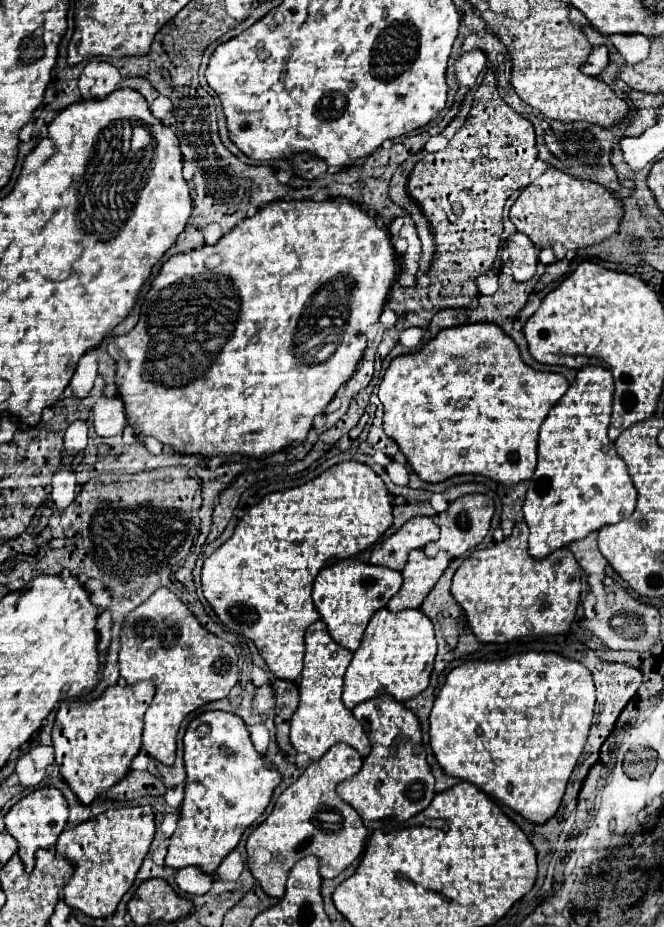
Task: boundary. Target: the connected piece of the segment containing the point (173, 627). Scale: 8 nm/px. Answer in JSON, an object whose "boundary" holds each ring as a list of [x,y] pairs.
{"boundary":[[[159,588],[149,596],[149,600],[145,600],[141,606],[137,606],[123,622],[119,672],[127,684],[137,684],[141,680],[149,680],[157,686],[155,698],[145,712],[143,750],[151,758],[171,766],[175,762],[175,748],[177,748],[175,740],[177,740],[177,730],[179,730],[183,718],[207,702],[225,698],[231,692],[231,688],[237,684],[237,652],[229,642],[209,634],[195,620],[191,610],[169,588]]]}

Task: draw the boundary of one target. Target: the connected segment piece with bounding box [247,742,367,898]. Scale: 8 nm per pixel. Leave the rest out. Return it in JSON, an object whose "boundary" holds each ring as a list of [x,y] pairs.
{"boundary":[[[339,742],[331,746],[277,798],[267,820],[251,832],[247,840],[247,866],[267,894],[283,896],[287,872],[303,856],[317,856],[321,876],[335,878],[363,852],[367,828],[361,816],[335,794],[335,786],[357,774],[361,766],[363,758],[349,744]]]}

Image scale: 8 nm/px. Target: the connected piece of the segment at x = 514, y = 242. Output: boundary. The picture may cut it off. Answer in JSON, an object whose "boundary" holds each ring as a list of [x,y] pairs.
{"boundary":[[[515,232],[509,242],[505,244],[503,248],[503,254],[501,254],[503,262],[511,266],[513,270],[513,278],[517,282],[527,282],[531,280],[531,276],[535,274],[537,270],[537,248],[533,246],[533,242],[521,234],[521,232]]]}

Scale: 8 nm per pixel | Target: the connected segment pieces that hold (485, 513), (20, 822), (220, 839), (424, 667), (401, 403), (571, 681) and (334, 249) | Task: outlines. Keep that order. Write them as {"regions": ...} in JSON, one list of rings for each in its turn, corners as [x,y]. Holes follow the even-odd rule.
{"regions":[[[[467,494],[467,496],[461,496],[457,498],[455,502],[449,504],[449,508],[445,512],[441,512],[437,516],[437,524],[441,528],[441,538],[437,542],[429,542],[425,544],[423,552],[427,556],[435,556],[439,550],[445,550],[449,556],[457,558],[461,554],[465,554],[467,550],[475,548],[477,544],[483,542],[485,534],[489,532],[489,526],[491,526],[491,518],[493,518],[493,512],[495,512],[495,504],[489,496],[485,494]]],[[[45,786],[45,788],[39,788],[39,790],[31,792],[31,794],[27,794],[17,804],[13,804],[11,810],[5,814],[7,832],[13,834],[13,838],[19,842],[19,852],[17,854],[19,854],[21,862],[25,864],[27,872],[33,870],[35,852],[39,848],[53,848],[55,846],[57,836],[67,826],[67,816],[69,816],[67,800],[61,794],[61,790],[57,790],[55,786]]],[[[203,712],[193,718],[183,736],[183,746],[187,770],[185,800],[179,826],[169,840],[165,866],[175,870],[197,866],[203,872],[213,874],[221,860],[239,844],[245,828],[265,812],[275,786],[281,782],[281,774],[273,764],[267,766],[265,756],[253,748],[245,722],[229,712]],[[203,722],[211,724],[213,732],[199,738],[197,726]],[[221,746],[227,746],[231,752],[223,754],[219,750]]],[[[387,608],[377,610],[375,616],[369,620],[369,626],[365,628],[361,646],[353,652],[353,660],[345,672],[345,684],[343,684],[343,704],[351,710],[353,706],[371,700],[381,694],[389,694],[399,702],[405,702],[419,692],[423,692],[429,686],[429,676],[433,670],[433,660],[437,652],[437,642],[433,634],[431,620],[421,610],[401,610],[401,612],[389,612]]],[[[477,322],[477,324],[445,328],[431,342],[427,342],[419,352],[397,356],[391,360],[387,372],[381,380],[381,386],[379,386],[379,400],[383,404],[383,430],[385,430],[385,434],[389,434],[389,438],[393,438],[399,444],[399,450],[405,454],[413,472],[425,482],[443,482],[443,480],[457,476],[457,474],[481,474],[481,476],[487,476],[499,484],[513,486],[513,484],[519,484],[519,482],[529,480],[533,476],[533,470],[537,464],[539,426],[543,424],[547,412],[559,402],[559,398],[563,396],[563,392],[567,388],[569,388],[569,384],[567,384],[565,376],[555,374],[555,372],[539,372],[539,370],[533,370],[531,366],[523,364],[519,350],[517,350],[517,344],[497,324]]],[[[521,652],[521,654],[513,654],[509,658],[493,660],[493,662],[465,660],[461,666],[453,668],[449,672],[439,696],[435,698],[435,704],[433,704],[433,710],[429,716],[429,738],[431,738],[429,744],[431,744],[431,750],[433,750],[433,754],[435,754],[439,766],[443,768],[445,774],[475,784],[485,794],[501,800],[505,806],[519,812],[529,822],[543,824],[557,812],[557,808],[561,804],[561,798],[565,794],[565,786],[567,786],[567,780],[571,776],[571,770],[575,768],[577,758],[585,746],[585,740],[587,740],[587,734],[591,728],[591,720],[593,720],[593,708],[595,708],[595,686],[591,680],[591,672],[583,664],[569,660],[561,654],[555,654],[555,652]]],[[[277,200],[263,206],[255,216],[239,222],[217,244],[171,256],[161,266],[159,276],[153,280],[145,296],[145,306],[141,306],[137,326],[129,334],[115,338],[109,346],[109,352],[117,362],[115,384],[125,404],[129,424],[137,426],[137,434],[153,436],[175,452],[201,454],[209,458],[217,454],[269,456],[293,442],[303,442],[311,430],[313,418],[323,412],[339,386],[353,376],[357,362],[367,348],[367,330],[379,322],[385,300],[397,280],[397,266],[399,256],[395,254],[389,230],[377,224],[377,216],[349,200]]]]}

